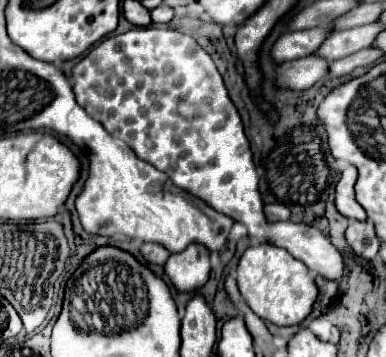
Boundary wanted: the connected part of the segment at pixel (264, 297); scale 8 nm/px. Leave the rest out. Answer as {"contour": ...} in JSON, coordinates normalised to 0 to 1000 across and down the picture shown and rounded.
{"contour":[[[692,681],[645,692],[624,714],[624,731],[614,748],[614,798],[635,849],[650,860],[650,871],[676,894],[712,905],[723,916],[780,910],[806,877],[826,821],[816,798],[816,776],[801,765],[801,754],[785,737],[775,737],[744,703],[723,692],[702,692]]]}

